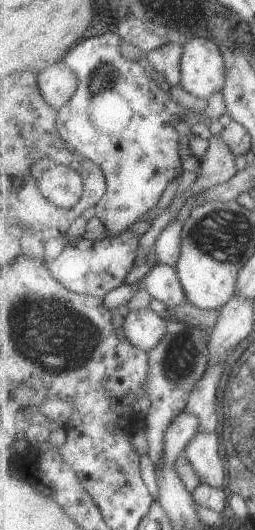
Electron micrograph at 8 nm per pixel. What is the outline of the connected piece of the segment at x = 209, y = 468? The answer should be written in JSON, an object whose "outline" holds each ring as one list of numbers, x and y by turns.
{"outline":[[200,431,194,437,194,440,188,445,188,458,195,465,203,482,216,486,216,488,225,487,229,480,229,473,226,470,226,464,222,460,222,444,220,438,224,434,218,432]]}

